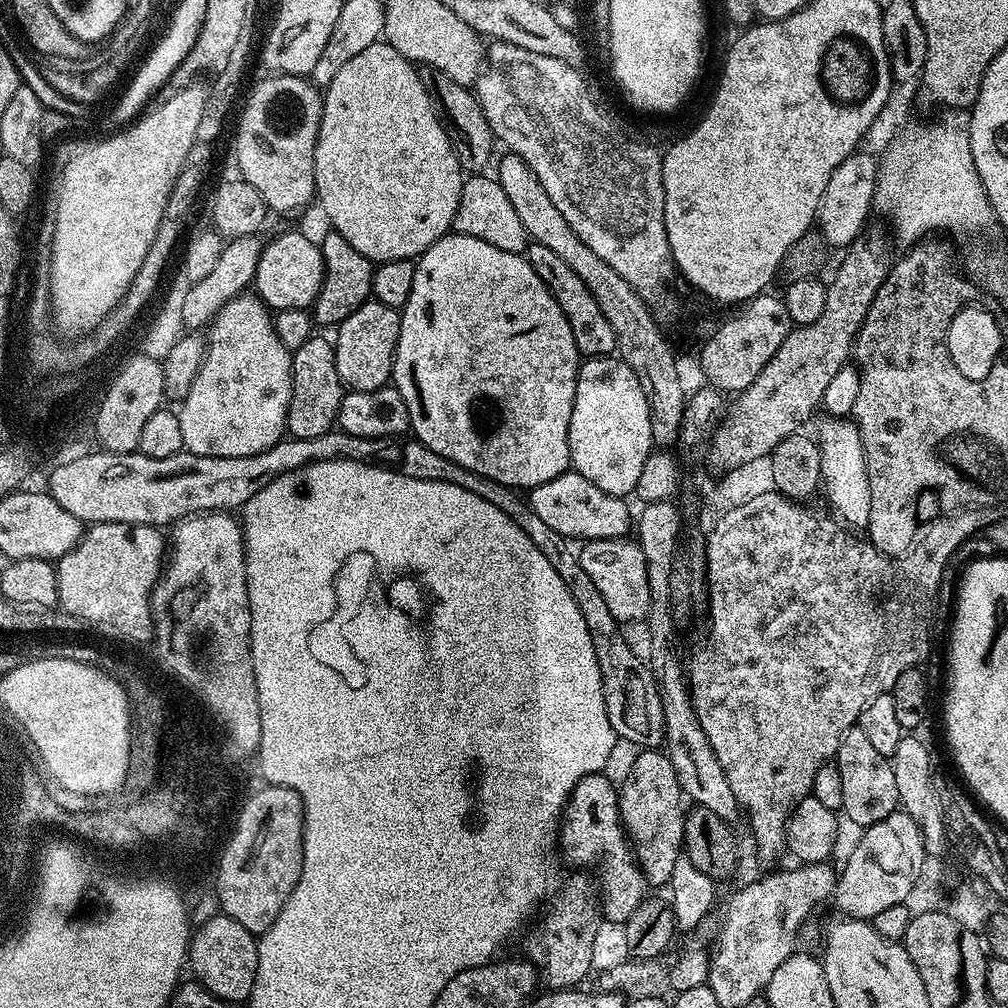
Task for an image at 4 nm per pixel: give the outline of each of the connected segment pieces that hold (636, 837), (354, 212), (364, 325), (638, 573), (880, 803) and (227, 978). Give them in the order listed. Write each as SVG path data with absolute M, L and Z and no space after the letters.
M644 750L636 757L624 784L619 785L620 823L649 885L667 885L684 846L684 808L679 780L663 751Z
M377 42L366 46L366 50L362 50L362 54L350 58L350 62L346 62L346 66L342 66L342 70L338 70L338 74L334 74L334 78L322 92L324 105L314 154L315 199L318 204L320 200L321 206L324 207L324 216L332 223L329 225L334 231L342 234L342 238L346 238L346 242L350 242L350 246L354 246L354 250L358 250L367 260L373 262L419 258L430 245L441 240L443 236L449 235L454 222L454 214L458 210L460 191L466 179L452 149L450 138L444 129L444 123L436 116L436 107L432 104L432 97L425 81L416 72L419 72L417 65L413 64L411 60L402 58L402 54L398 54L398 50L394 50L394 46L390 46L386 42Z
M370 298L358 306L350 318L343 320L335 332L338 374L349 389L369 392L385 387L391 381L392 363L396 357L400 333L400 312L397 309Z
M628 538L618 540L590 540L579 549L580 565L598 586L598 594L606 602L610 614L621 622L643 621L650 610L650 585L647 581L646 558L636 542Z
M859 726L851 728L842 738L834 762L838 766L838 774L842 777L843 815L848 815L854 823L860 824L861 829L866 829L897 811L900 799L898 782L894 782L892 761L889 757L878 754L878 750L866 735L866 730Z
M215 914L201 928L197 927L190 937L187 963L197 981L207 992L212 992L219 1000L233 1002L247 1001L256 984L258 970L258 940L242 922L223 914Z

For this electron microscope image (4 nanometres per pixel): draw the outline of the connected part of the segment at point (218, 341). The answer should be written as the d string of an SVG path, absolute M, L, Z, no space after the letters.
M255 295L235 296L213 318L207 329L204 360L200 363L198 378L194 378L190 394L186 394L186 398L179 405L183 447L199 456L242 458L258 454L277 444L285 435L291 393L292 352L278 338L273 313Z

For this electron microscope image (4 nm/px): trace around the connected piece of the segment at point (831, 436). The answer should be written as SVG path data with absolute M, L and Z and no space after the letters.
M824 418L820 424L818 440L820 461L822 462L820 475L826 488L828 484L828 500L832 503L831 511L849 529L867 529L870 518L870 490L868 489L866 454L862 446L859 428L855 423L844 418Z

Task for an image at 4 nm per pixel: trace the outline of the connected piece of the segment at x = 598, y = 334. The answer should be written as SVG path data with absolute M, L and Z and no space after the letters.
M532 242L526 249L526 259L528 265L542 278L542 282L550 290L554 302L566 314L566 322L570 322L570 334L574 334L574 346L580 351L581 357L595 358L597 356L611 356L616 352L616 339L614 330L610 330L610 322L606 322L606 314L602 314L602 309L598 307L598 302L594 302L594 294L586 290L586 282L554 254L554 250L546 250L546 246Z

